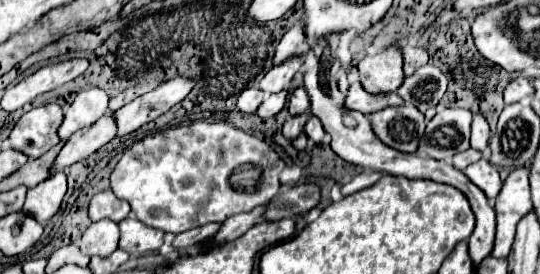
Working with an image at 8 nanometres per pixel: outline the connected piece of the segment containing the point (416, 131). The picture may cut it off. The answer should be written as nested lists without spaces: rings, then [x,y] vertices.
[[[407,104],[373,112],[369,120],[375,136],[383,144],[407,154],[415,152],[425,130],[423,114]]]

